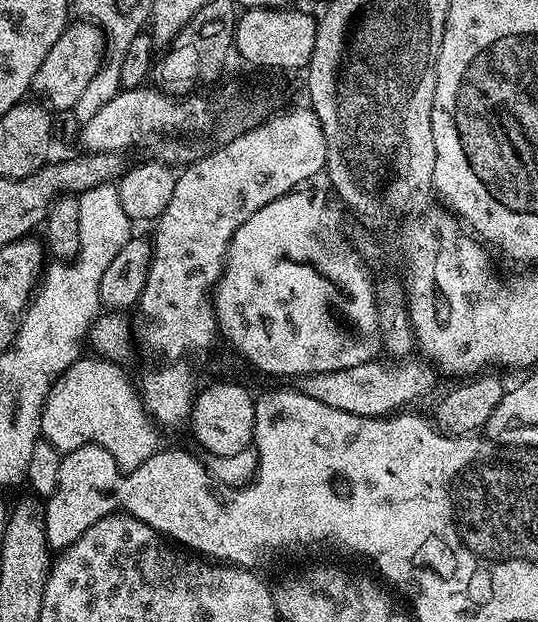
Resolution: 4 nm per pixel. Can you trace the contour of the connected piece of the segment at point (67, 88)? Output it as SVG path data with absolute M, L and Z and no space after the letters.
M82 19L76 20L76 22L76 25L75 22L68 24L61 39L57 39L57 43L53 43L49 55L45 55L45 63L41 63L31 84L34 96L46 102L52 110L74 110L77 99L81 99L85 87L89 87L89 83L93 83L93 75L97 75L97 71L105 63L106 57L103 56L106 55L107 49L109 50L107 34L95 22Z

